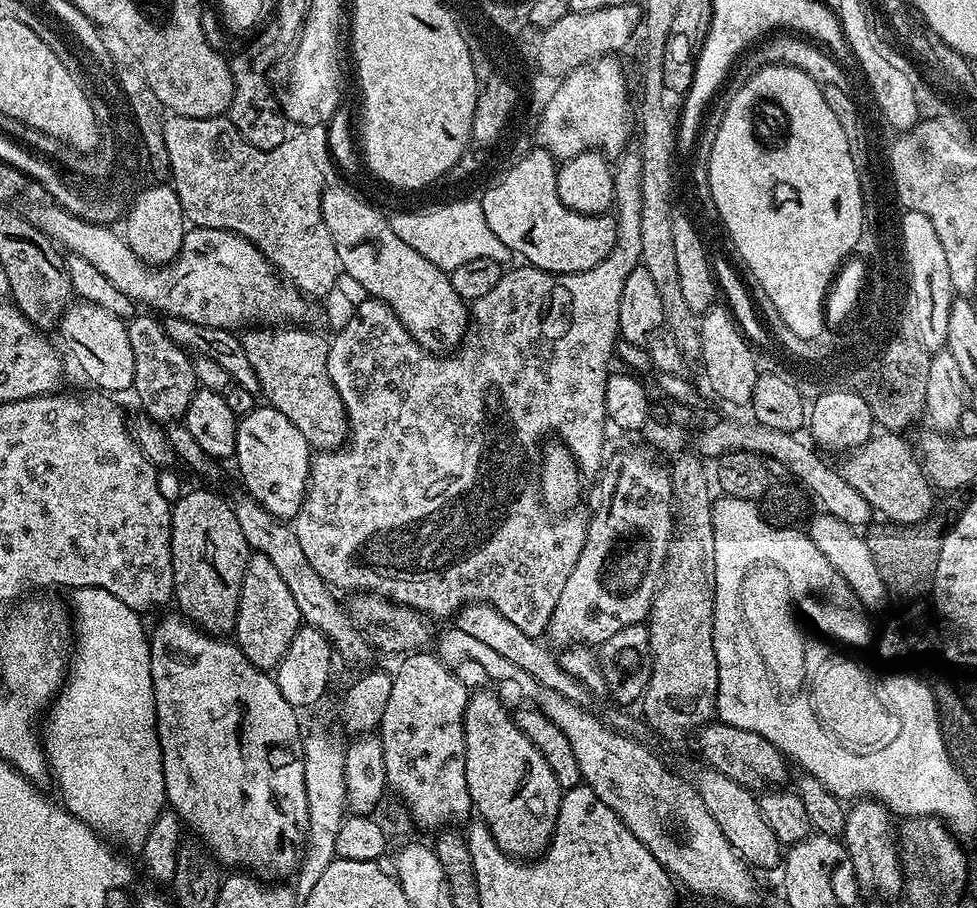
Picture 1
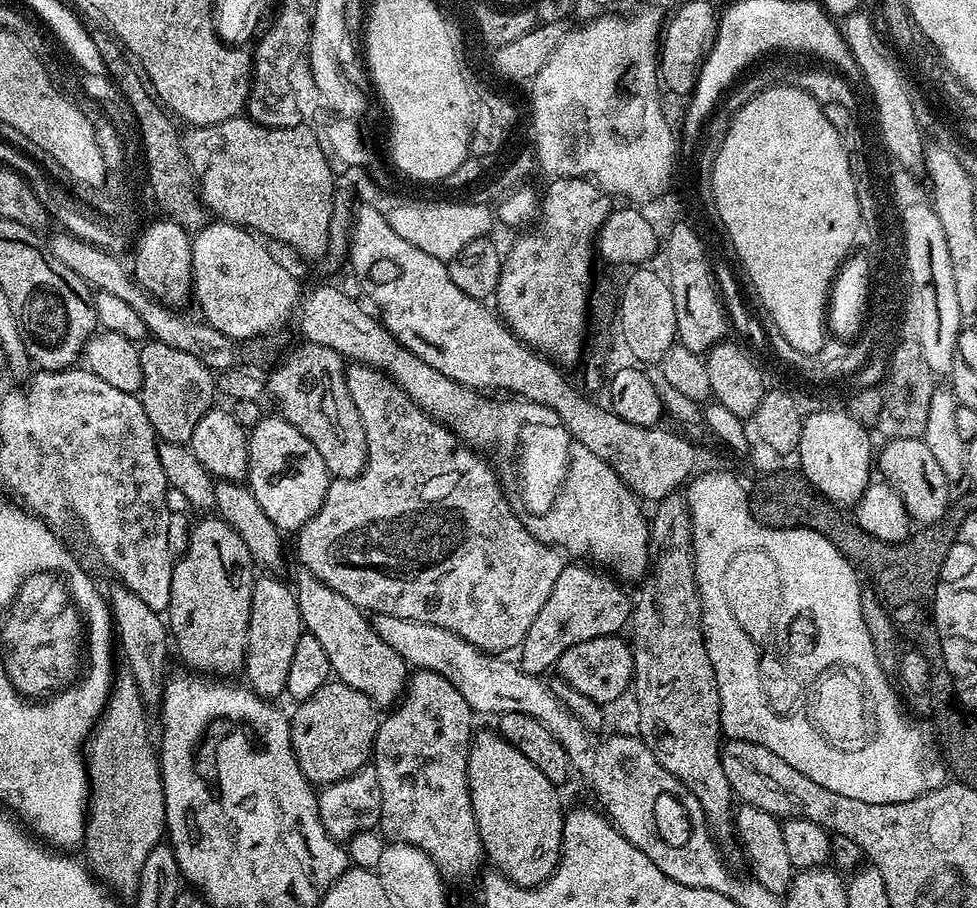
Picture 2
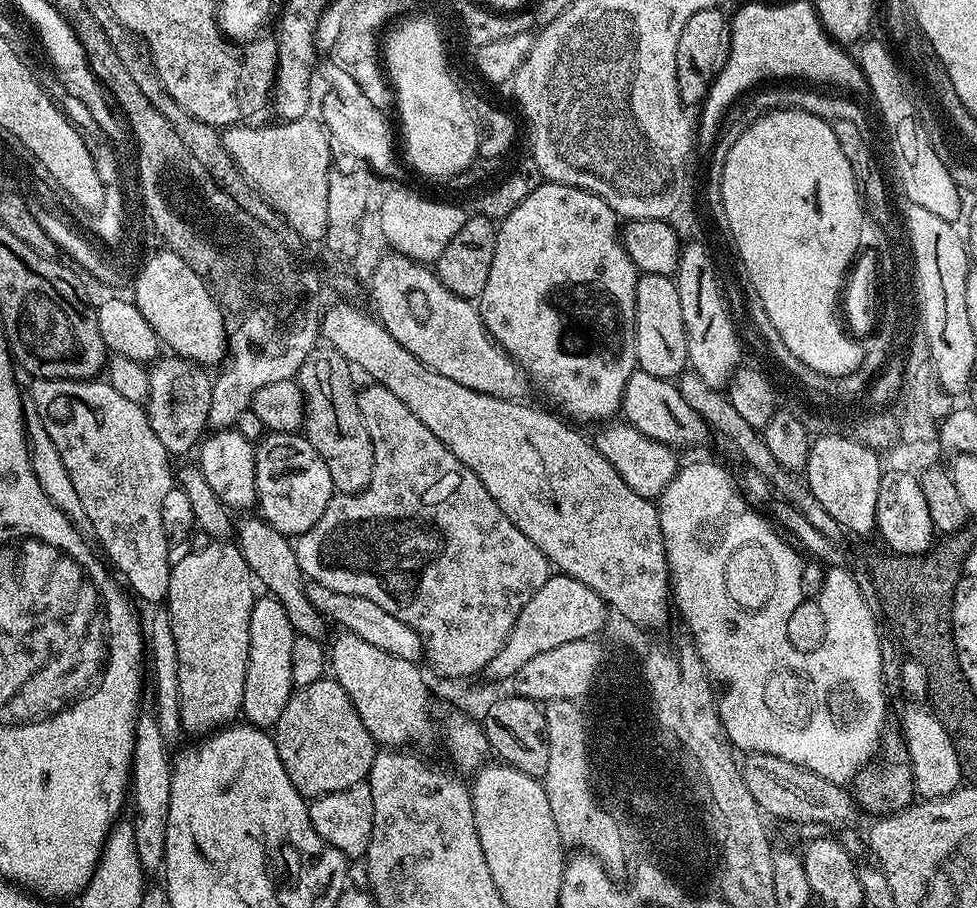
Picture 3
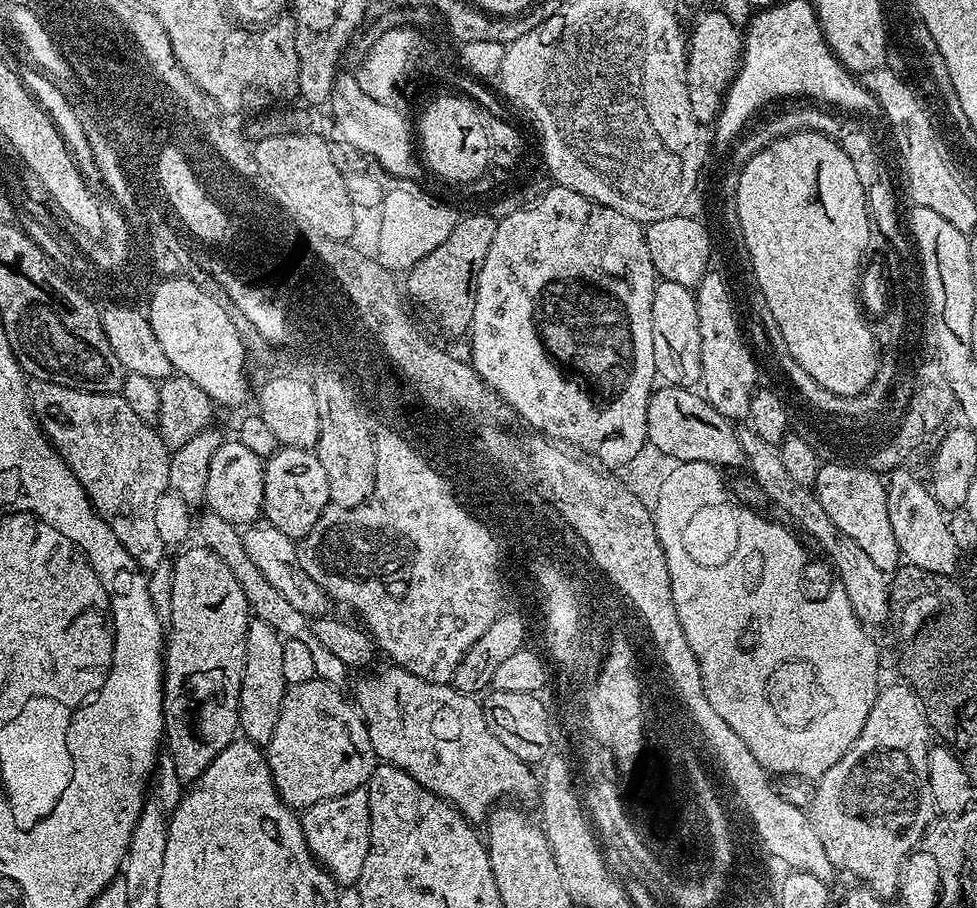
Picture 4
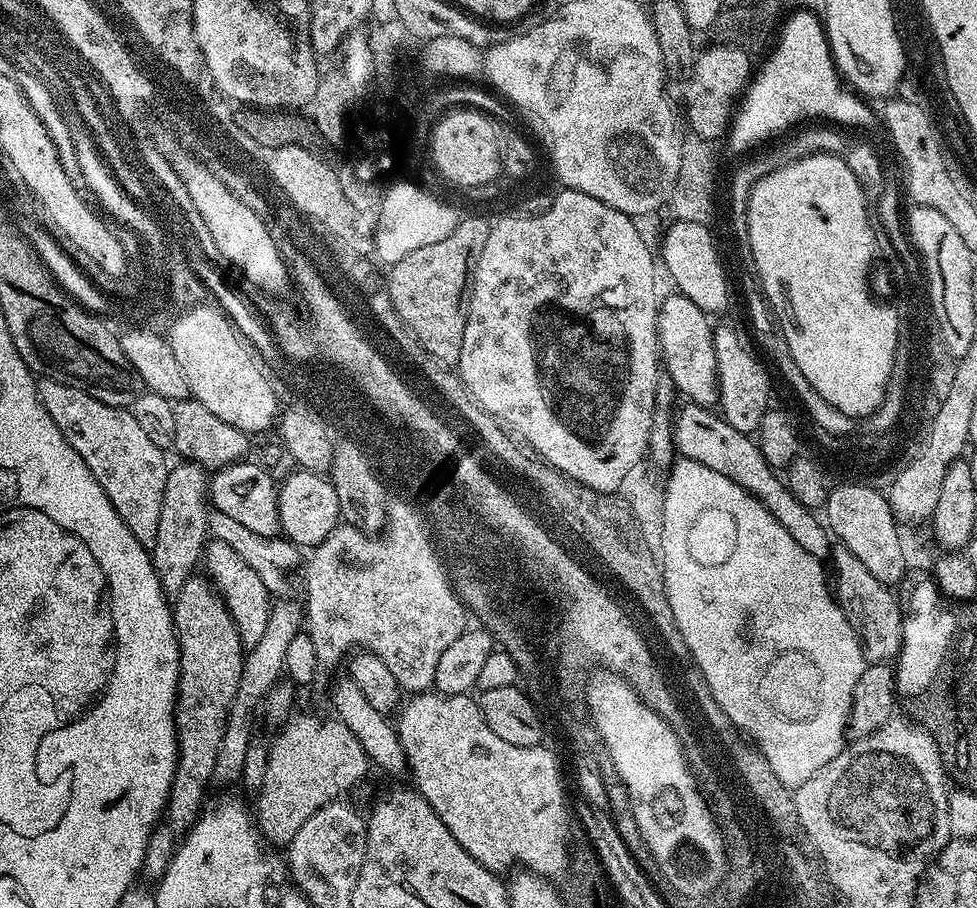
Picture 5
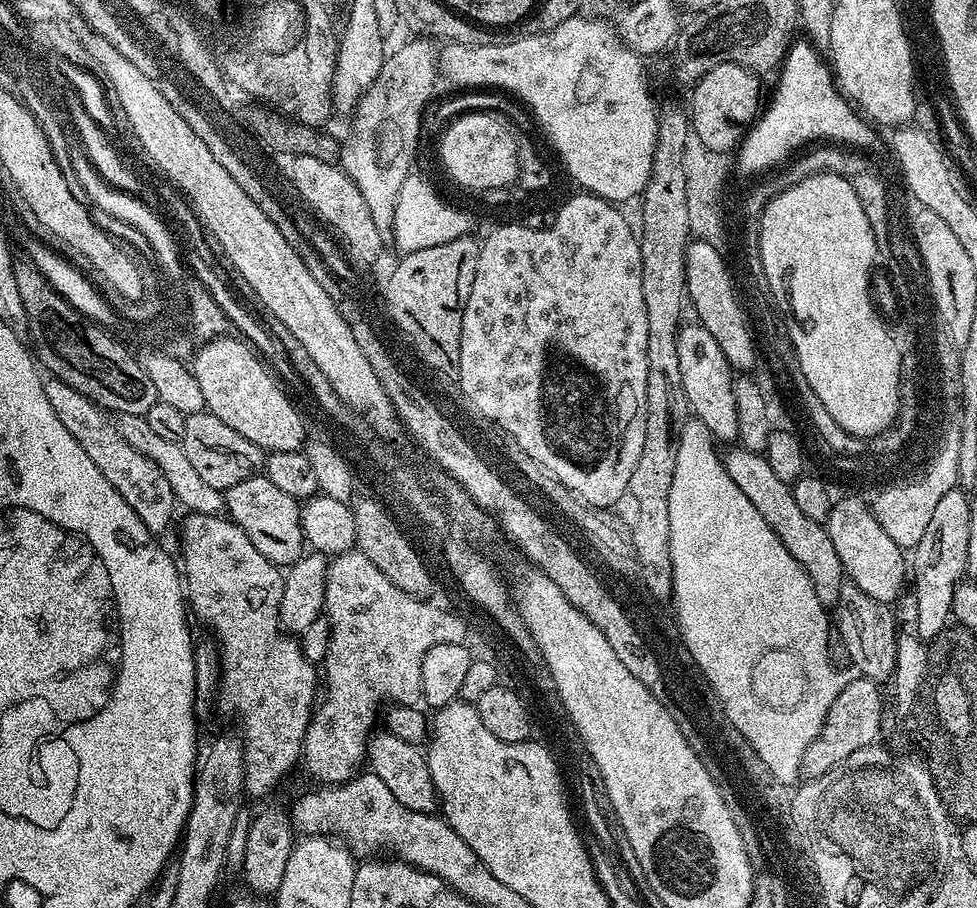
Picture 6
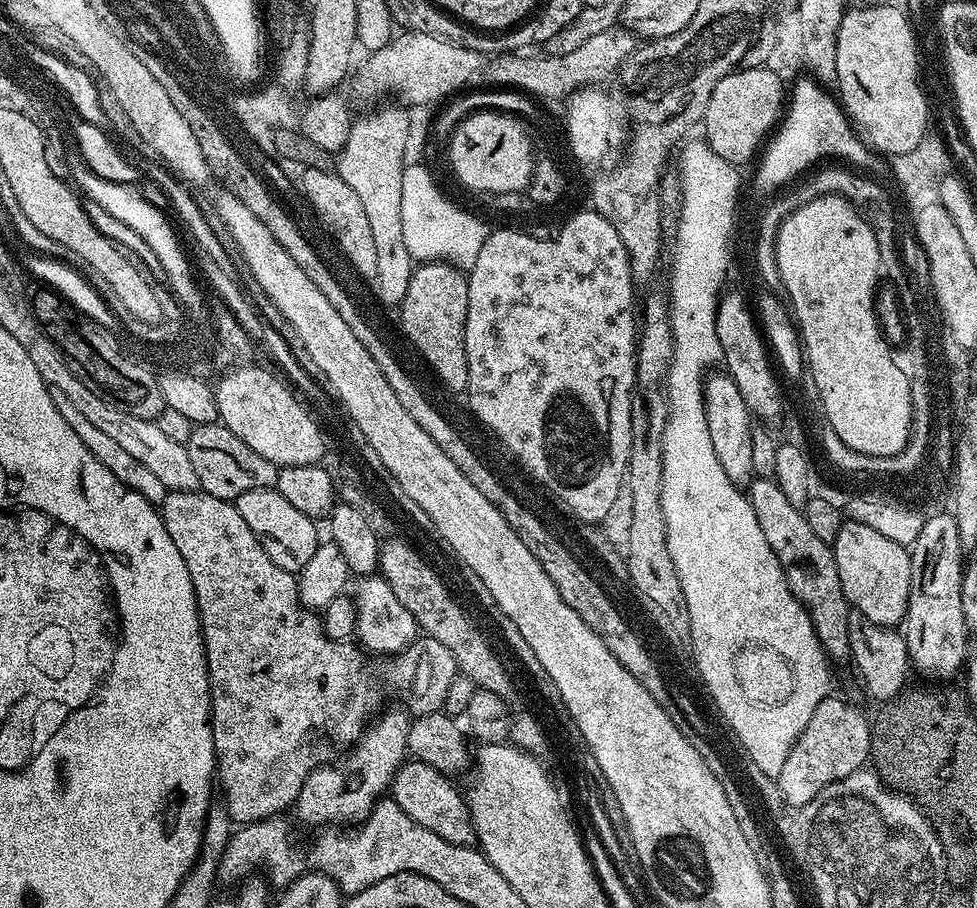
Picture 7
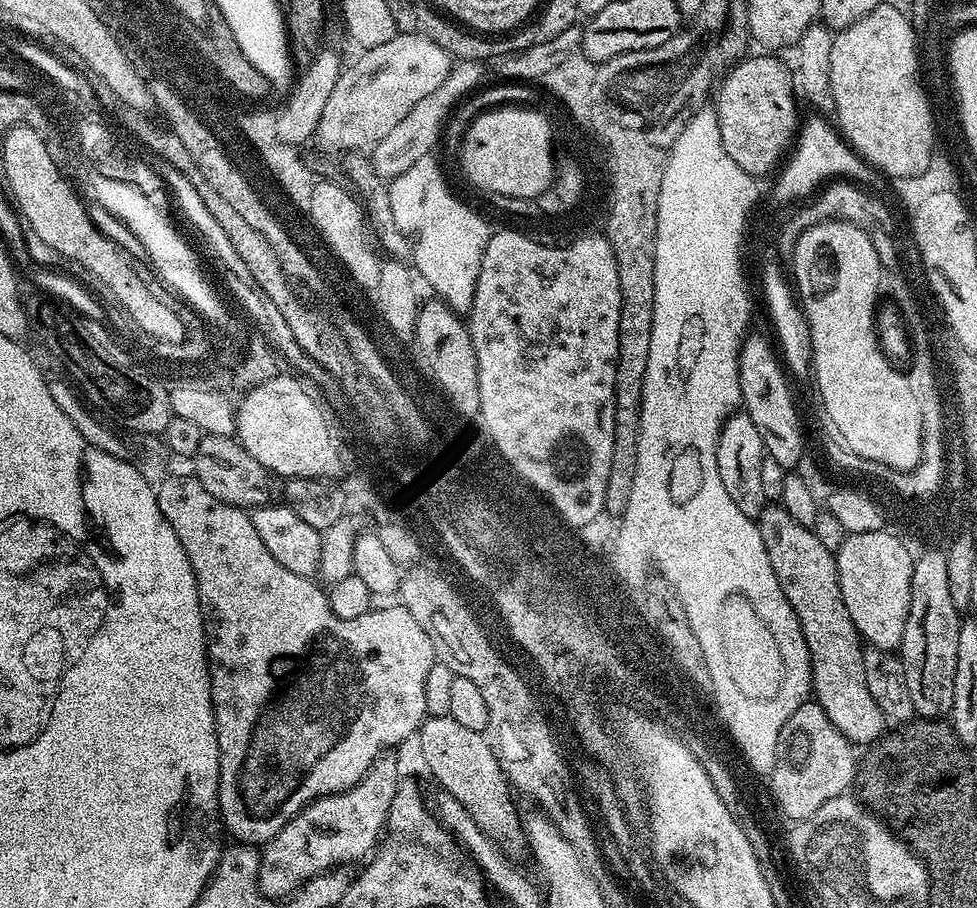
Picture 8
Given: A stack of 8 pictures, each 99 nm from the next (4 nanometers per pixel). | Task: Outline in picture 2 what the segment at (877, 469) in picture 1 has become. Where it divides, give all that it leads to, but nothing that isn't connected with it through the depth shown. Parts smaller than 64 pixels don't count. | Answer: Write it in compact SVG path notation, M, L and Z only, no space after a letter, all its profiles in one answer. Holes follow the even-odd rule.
M923 439L889 440L879 449L878 472L901 496L906 510L917 525L927 526L940 516L945 502L944 483L948 477L942 472L941 466L938 466L938 461L930 452L930 446L926 446Z

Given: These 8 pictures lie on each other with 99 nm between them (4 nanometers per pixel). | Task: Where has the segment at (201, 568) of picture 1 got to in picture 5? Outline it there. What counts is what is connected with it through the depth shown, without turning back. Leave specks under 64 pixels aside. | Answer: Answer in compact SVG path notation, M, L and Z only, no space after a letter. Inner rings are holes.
M204 574L189 576L174 597L172 621L176 627L176 641L180 647L180 677L176 691L176 769L168 795L166 821L173 834L177 838L183 838L200 816L208 784L213 783L212 775L214 762L218 760L218 746L222 746L222 734L226 734L226 722L230 706L238 694L238 682L244 677L246 645L240 640L238 630L234 626L234 618L230 618L230 610L224 605L224 599Z

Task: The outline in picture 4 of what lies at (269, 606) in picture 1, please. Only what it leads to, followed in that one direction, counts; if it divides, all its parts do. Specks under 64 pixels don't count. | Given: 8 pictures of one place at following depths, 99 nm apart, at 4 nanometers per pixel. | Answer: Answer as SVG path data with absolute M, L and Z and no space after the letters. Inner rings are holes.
M254 618L247 630L246 662L244 663L242 690L239 691L239 733L259 748L270 742L278 722L282 700L288 685L283 677L283 639L264 620Z

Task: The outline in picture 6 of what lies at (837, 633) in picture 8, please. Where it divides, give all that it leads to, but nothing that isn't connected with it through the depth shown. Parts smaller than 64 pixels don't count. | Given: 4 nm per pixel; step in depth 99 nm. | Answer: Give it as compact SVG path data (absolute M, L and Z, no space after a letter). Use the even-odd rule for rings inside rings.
M739 446L729 448L732 449L723 453L722 459L726 474L730 474L734 486L738 486L738 490L742 490L746 498L750 498L754 510L758 510L758 514L766 518L766 526L770 526L774 534L778 534L782 546L786 546L786 550L790 550L790 554L794 554L797 562L804 567L814 586L814 594L818 594L825 606L835 605L846 577L842 562L834 550L834 542L830 542L827 527L821 521L806 518L806 514L802 514L802 509L794 503L791 487L782 482L782 478L775 476L774 470L770 470L770 462L763 454Z

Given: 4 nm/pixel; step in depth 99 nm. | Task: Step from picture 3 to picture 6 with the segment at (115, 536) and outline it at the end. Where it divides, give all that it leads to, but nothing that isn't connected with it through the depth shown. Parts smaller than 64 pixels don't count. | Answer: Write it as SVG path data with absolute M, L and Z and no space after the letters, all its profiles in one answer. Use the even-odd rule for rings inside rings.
M55 378L45 379L44 389L50 407L54 414L58 414L62 426L66 426L66 430L70 430L74 438L78 438L78 446L82 446L82 450L86 450L86 455L93 460L94 466L102 470L102 478L106 478L106 482L110 482L110 486L114 486L114 490L118 490L118 494L126 498L126 506L130 506L130 510L134 510L134 514L142 518L146 530L153 534L166 531L172 524L172 515L178 512L176 495L174 490L170 490L170 482L166 482L166 474L162 474L162 470L154 466L154 462L150 462L146 454L138 454L134 446L130 446L126 438L122 438L109 413L97 408L81 392Z

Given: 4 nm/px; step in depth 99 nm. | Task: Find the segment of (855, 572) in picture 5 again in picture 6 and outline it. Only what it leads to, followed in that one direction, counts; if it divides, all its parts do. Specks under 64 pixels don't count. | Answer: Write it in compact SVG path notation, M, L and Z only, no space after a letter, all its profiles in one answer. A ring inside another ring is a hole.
M845 582L834 605L834 620L840 623L840 640L857 668L859 675L865 680L888 682L896 670L896 649L898 633L896 620L892 617L893 609L887 604L870 598L858 586Z

